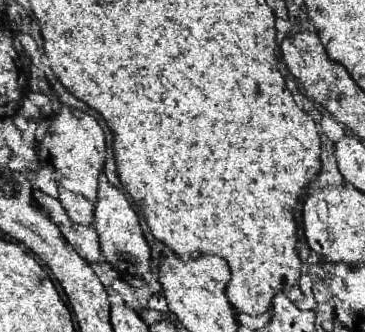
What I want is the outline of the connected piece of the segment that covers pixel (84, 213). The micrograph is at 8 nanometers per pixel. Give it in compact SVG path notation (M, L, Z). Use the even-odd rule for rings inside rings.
M60 187L58 199L62 201L68 217L70 217L74 223L88 223L88 221L92 219L92 201L86 199L84 195Z

